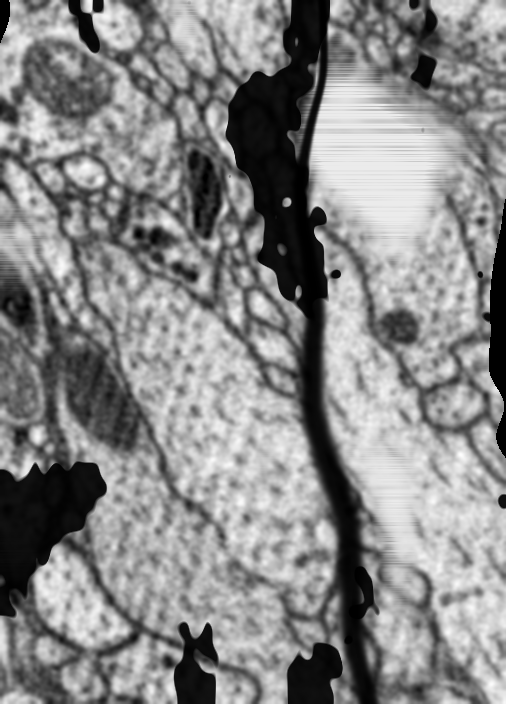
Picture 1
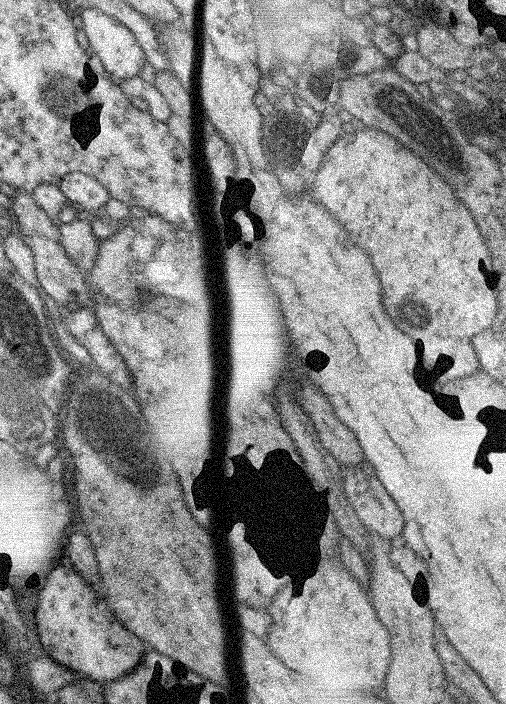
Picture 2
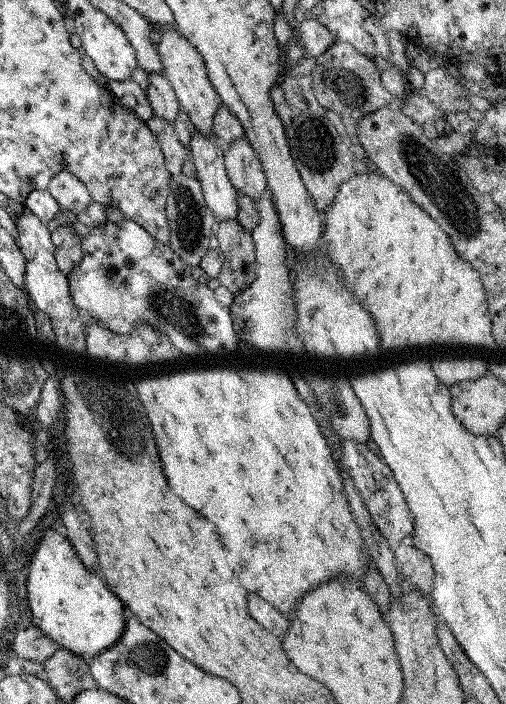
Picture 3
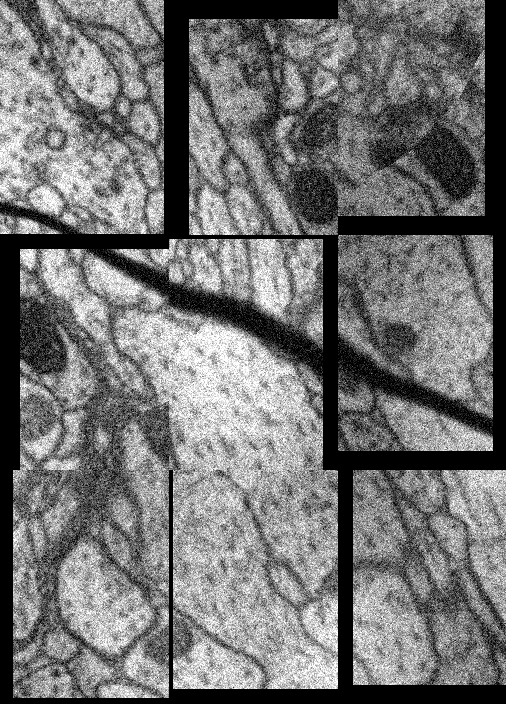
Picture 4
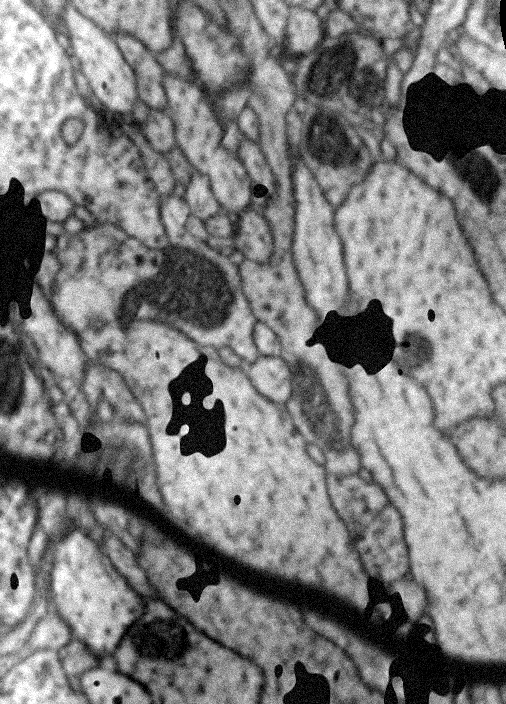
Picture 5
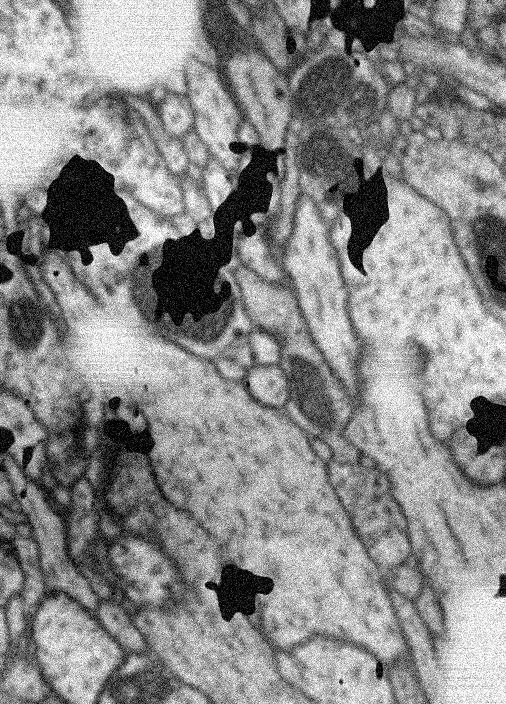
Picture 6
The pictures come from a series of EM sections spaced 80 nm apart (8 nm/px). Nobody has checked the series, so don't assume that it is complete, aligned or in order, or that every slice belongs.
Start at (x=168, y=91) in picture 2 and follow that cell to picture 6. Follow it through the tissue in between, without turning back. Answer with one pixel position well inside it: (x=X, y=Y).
(x=175, y=113)

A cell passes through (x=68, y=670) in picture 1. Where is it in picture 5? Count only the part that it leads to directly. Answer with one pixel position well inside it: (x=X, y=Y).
(x=75, y=658)

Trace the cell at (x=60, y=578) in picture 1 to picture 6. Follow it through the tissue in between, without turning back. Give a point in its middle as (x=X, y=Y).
(x=75, y=656)

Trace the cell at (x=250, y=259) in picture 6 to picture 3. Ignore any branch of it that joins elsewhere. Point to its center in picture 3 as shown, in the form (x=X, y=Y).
(x=237, y=272)

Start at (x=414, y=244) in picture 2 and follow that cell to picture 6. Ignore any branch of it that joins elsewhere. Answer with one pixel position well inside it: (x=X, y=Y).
(x=410, y=296)

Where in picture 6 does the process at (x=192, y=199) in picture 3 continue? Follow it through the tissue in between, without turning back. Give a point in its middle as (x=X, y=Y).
(x=195, y=201)

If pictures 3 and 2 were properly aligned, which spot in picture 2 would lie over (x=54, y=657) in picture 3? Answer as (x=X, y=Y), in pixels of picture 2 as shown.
(x=64, y=692)

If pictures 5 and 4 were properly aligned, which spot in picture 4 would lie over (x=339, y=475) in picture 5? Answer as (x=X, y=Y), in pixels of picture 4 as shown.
(x=349, y=409)

